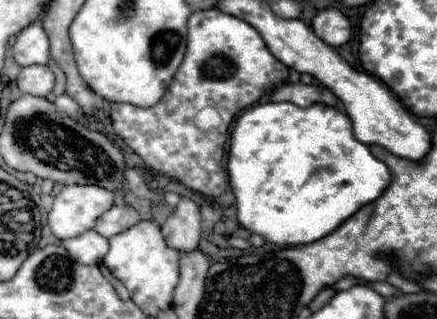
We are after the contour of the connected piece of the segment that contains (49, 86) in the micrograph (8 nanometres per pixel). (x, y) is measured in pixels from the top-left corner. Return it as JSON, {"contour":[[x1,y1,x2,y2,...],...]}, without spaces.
{"contour":[[27,66,21,68,17,76,17,86,23,94,49,96,55,86,55,76,47,66]]}

